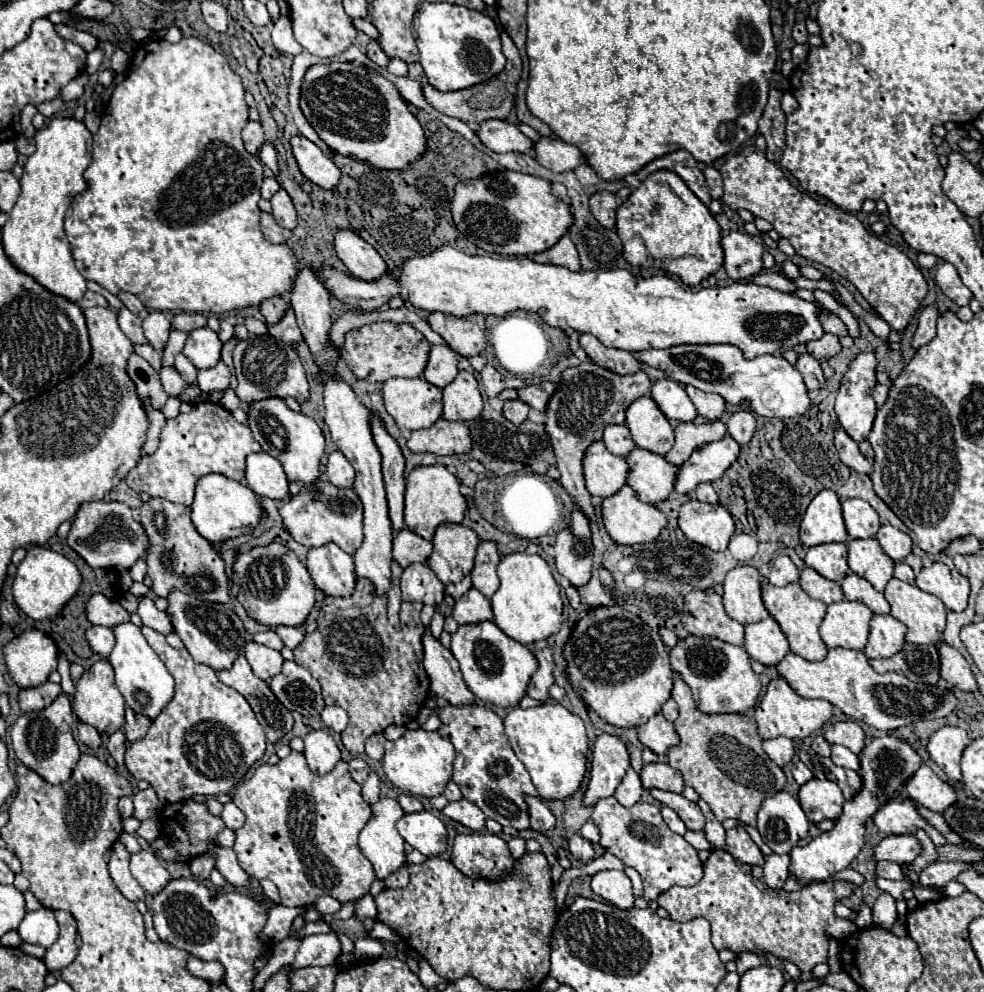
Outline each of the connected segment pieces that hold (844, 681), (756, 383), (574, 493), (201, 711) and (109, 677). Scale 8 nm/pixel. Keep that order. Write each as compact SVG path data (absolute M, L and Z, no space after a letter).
M833 648L829 650L827 658L821 662L809 662L789 652L777 664L777 670L799 696L827 700L849 718L857 722L865 722L883 732L901 728L917 720L945 718L957 706L957 698L951 690L941 690L939 686L915 684L907 680L903 674L895 674L895 672L877 674L869 666L869 660L861 650Z
M713 344L713 346L673 346L669 350L645 350L633 354L639 362L663 370L671 380L691 384L703 392L719 394L727 404L749 402L753 414L767 418L795 418L809 410L807 386L793 364L783 356L761 354L747 360L737 346Z
M583 362L579 366L571 366L561 372L561 380L545 410L545 432L553 442L553 454L557 460L557 468L561 472L563 488L571 498L575 498L577 506L589 518L595 518L595 510L591 504L591 494L587 492L583 480L583 466L581 466L583 454L589 444L601 440L605 426L623 424L629 404L635 398L647 396L649 390L651 390L651 380L645 372L619 376L593 362Z
M143 626L141 630L149 646L157 652L161 662L167 666L169 674L175 678L175 696L167 704L167 708L159 714L159 718L151 724L147 736L139 742L129 744L125 754L127 770L135 776L135 780L147 780L163 804L169 802L173 804L179 802L181 798L189 798L195 794L219 796L229 792L243 778L243 774L265 754L267 738L263 734L261 724L257 722L247 700L237 690L221 684L213 668L193 662L191 654L185 648L183 650L171 648L163 634L147 626Z
M105 660L95 662L89 670L83 672L81 680L75 684L75 698L73 698L73 710L79 718L79 722L85 722L93 726L99 734L113 734L123 728L125 724L125 700L121 692L115 686L113 680L113 666Z

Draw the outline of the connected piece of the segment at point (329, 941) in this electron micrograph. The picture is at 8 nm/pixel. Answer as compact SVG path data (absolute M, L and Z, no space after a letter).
M329 932L329 934L313 934L313 936L305 936L293 968L307 968L307 966L331 966L337 962L341 954L341 942L337 932Z

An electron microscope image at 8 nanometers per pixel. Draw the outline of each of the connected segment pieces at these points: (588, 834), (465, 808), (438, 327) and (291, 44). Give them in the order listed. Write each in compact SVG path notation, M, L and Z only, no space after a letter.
M589 820L587 824L583 824L583 828L579 830L579 834L585 838L585 840L589 840L591 844L597 844L599 842L599 830L597 830L597 826Z
M459 800L459 802L449 802L445 808L443 808L443 814L459 824L463 824L465 828L473 830L473 832L481 832L485 828L485 814L475 806L471 804L469 800Z
M431 312L429 326L447 342L447 346L461 356L475 356L485 350L485 316L471 314L465 318Z
M279 16L279 20L275 20L275 26L273 26L273 44L277 50L281 52L287 52L287 54L299 54L303 48L301 44L293 38L293 30L291 30L291 22L287 16Z

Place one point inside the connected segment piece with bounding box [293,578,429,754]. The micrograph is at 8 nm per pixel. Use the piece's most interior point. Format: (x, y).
(374, 671)

